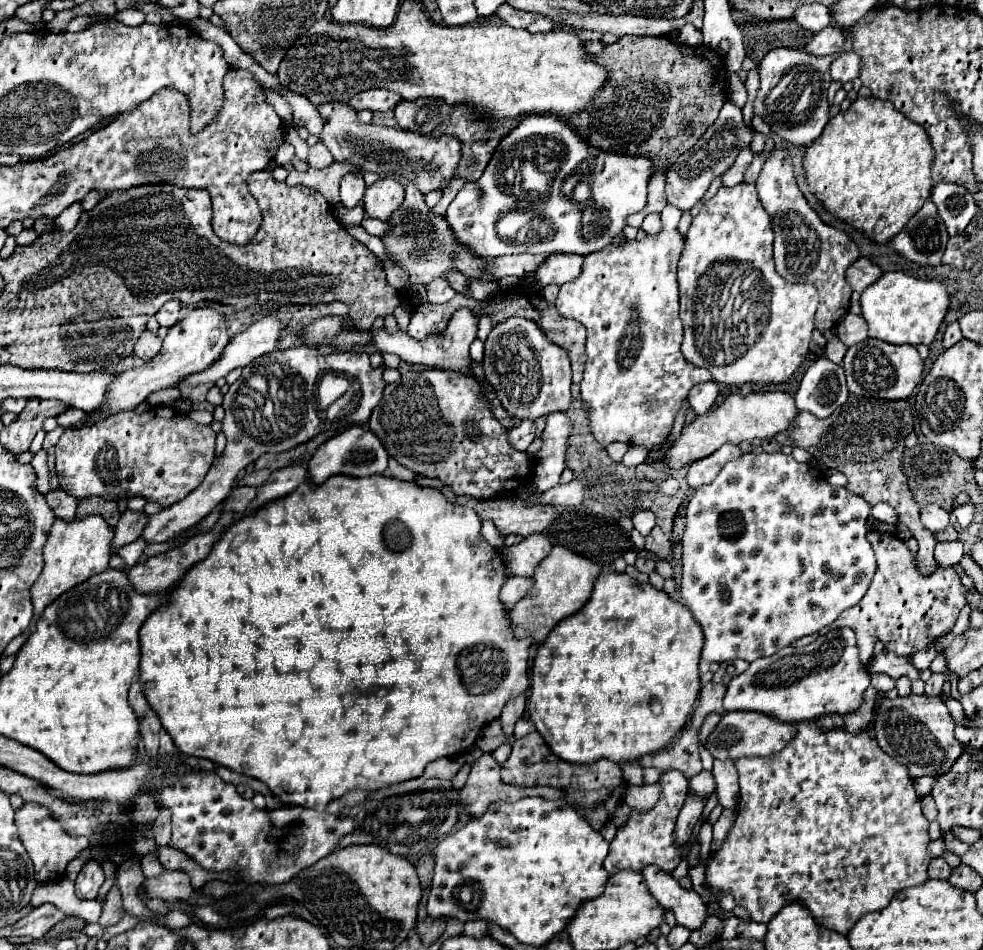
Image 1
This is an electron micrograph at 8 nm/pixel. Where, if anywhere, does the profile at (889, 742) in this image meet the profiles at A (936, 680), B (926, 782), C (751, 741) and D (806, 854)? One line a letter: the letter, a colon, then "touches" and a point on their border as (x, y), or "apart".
A: touches (931, 697)
B: touches (924, 775)
C: apart
D: touches (893, 757)

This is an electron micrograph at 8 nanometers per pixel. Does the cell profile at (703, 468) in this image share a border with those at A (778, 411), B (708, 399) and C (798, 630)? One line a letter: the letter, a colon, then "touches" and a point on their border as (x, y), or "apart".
A: touches (713, 451)
B: apart
C: touches (717, 473)

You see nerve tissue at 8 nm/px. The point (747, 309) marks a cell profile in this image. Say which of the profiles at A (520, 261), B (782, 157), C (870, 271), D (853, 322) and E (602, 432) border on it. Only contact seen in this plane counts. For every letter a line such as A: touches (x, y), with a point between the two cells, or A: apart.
A: apart
B: touches (774, 260)
C: apart
D: apart
E: touches (681, 319)

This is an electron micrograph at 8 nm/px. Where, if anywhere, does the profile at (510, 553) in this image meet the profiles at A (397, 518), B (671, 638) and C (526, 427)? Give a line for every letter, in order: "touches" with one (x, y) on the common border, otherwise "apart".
A: touches (504, 562)
B: apart
C: apart

